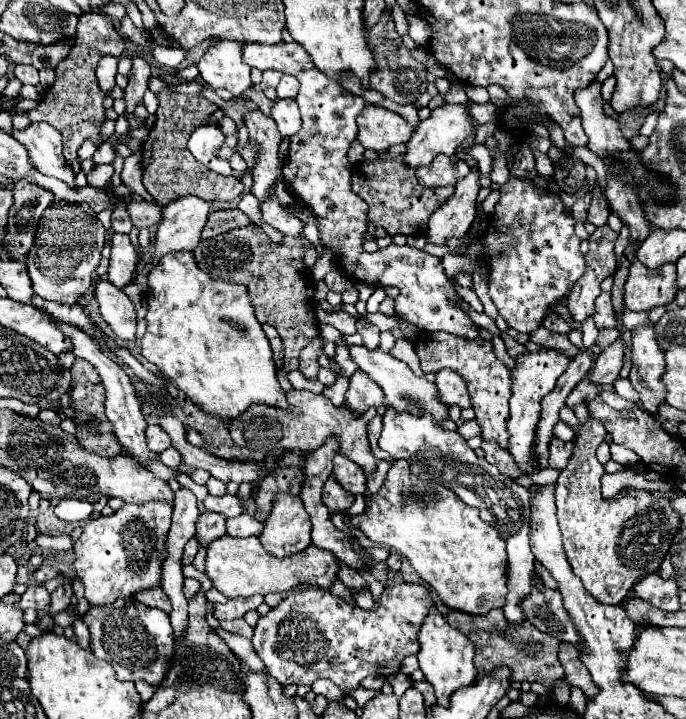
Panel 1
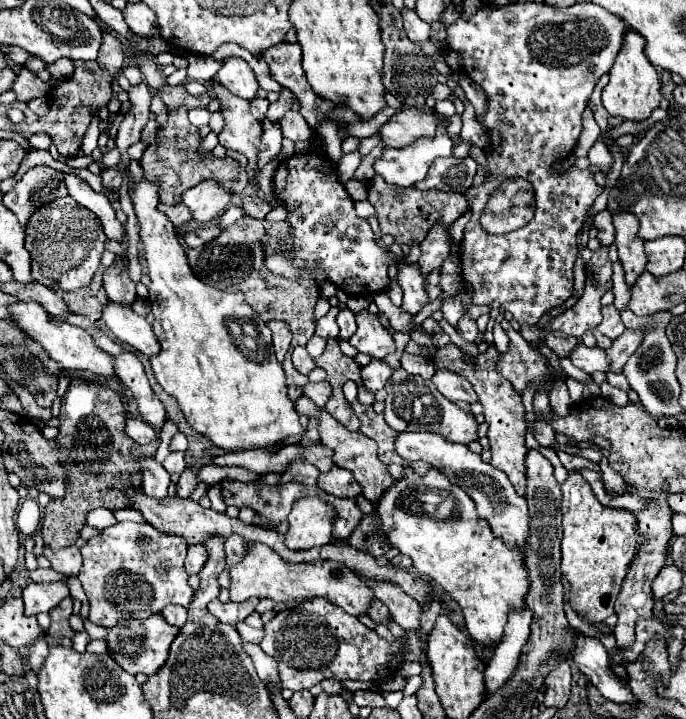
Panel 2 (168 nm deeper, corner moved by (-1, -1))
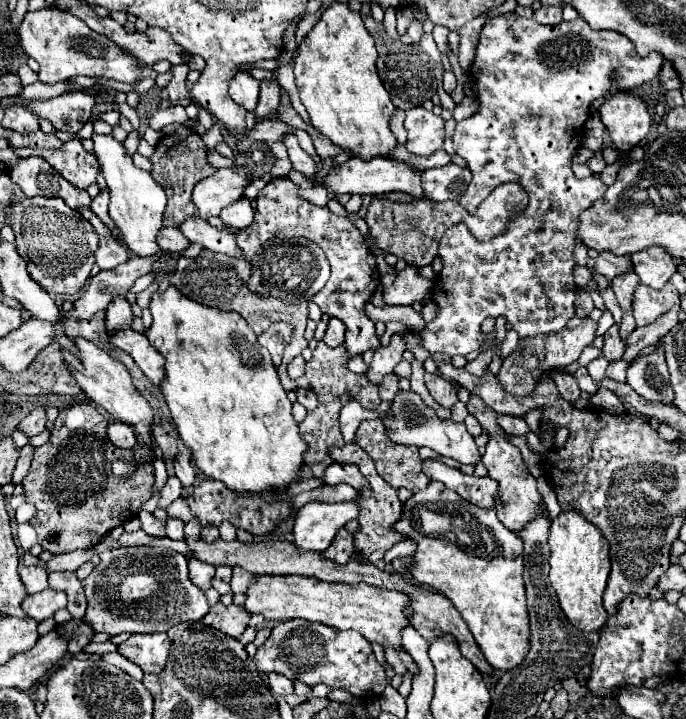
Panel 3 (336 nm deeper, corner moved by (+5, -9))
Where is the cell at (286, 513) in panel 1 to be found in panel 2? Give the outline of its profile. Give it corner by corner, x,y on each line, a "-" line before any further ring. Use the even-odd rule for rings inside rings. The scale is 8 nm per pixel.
302,498
302,500
294,502
292,512
288,516
290,528
286,532
286,546
292,550
308,550
308,548
330,544
334,518
336,518
336,510
332,508
332,504
328,504
320,498

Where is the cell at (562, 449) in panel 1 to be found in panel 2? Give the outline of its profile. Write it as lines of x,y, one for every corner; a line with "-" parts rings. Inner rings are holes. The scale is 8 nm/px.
534,422
534,430
532,430
532,436
542,444
542,446
546,446
546,448
552,448
554,446
554,430
552,430
552,426
548,424
548,422

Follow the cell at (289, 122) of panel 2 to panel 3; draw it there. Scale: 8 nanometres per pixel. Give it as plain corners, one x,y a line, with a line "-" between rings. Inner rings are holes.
286,134
282,142
284,142
284,146
288,148
288,156
290,156
292,168
298,170
298,172
302,172
302,174
308,176
308,178
314,178
318,168
316,168
314,160
302,150
302,146
300,146
298,140
296,140
296,136
294,136
294,134

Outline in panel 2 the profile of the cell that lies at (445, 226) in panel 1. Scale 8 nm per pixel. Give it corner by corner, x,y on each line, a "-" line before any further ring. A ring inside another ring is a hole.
436,224
430,234
424,238
420,244
420,258
418,258
418,268
428,276
432,270
440,268
444,258
450,254
450,244
448,244
448,228
444,224

